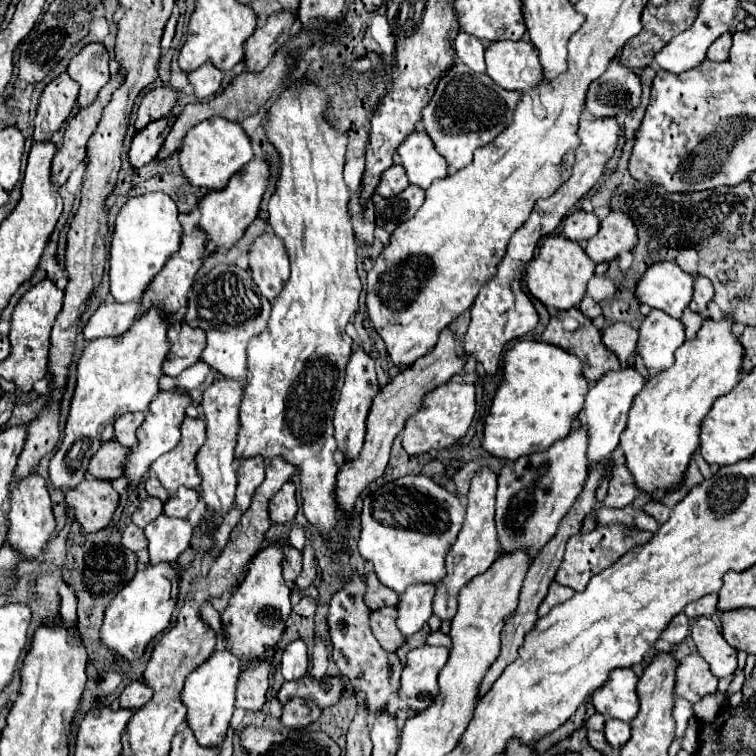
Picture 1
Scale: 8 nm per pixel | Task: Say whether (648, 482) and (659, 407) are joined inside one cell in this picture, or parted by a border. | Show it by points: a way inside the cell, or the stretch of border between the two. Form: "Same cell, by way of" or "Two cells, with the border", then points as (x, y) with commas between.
Same cell, by way of (657, 451)

